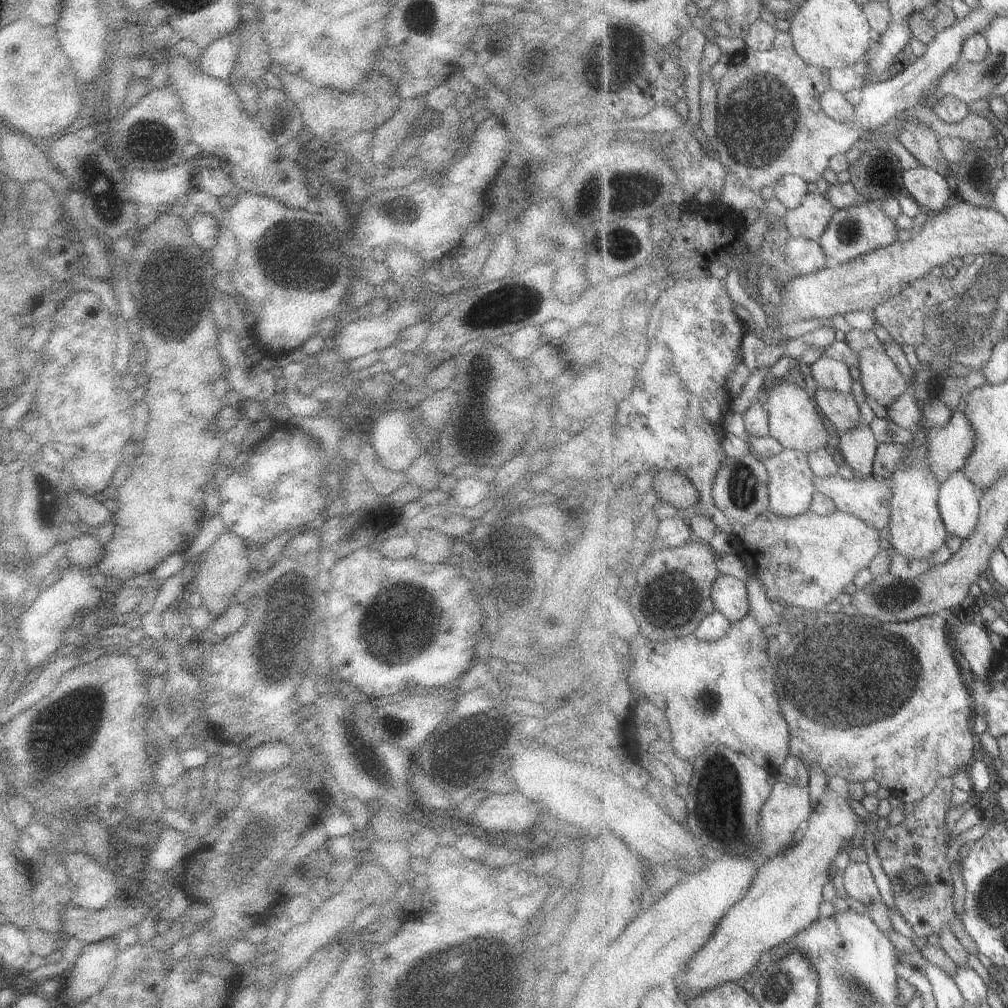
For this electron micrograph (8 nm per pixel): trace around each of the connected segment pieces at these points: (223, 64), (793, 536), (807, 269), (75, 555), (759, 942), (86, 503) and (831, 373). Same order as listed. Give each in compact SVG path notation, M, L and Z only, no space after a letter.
M233 33L210 44L201 54L198 65L204 74L228 83L238 53L236 35Z
M772 509L758 517L756 522L746 526L746 531L741 536L745 548L742 548L740 557L746 564L748 582L751 577L760 577L765 584L771 599L779 599L786 607L785 612L794 611L824 611L830 604L836 605L836 598L853 590L856 576L874 562L880 551L886 545L880 538L880 529L853 514L838 511L831 515L823 515L816 511L789 517L778 516Z
M793 237L786 245L787 259L801 274L809 275L821 271L830 264L822 243L816 239L806 237Z
M88 533L79 534L67 546L67 557L70 560L70 565L79 566L88 570L92 566L98 568L105 553L105 545L98 541L96 535L92 536Z
M834 778L828 783L827 791L819 800L816 810L807 822L807 833L800 843L795 843L787 851L768 859L760 872L758 880L754 880L754 888L750 888L722 919L722 926L718 926L718 932L714 938L710 938L710 944L702 948L700 952L690 961L684 976L678 984L680 1000L684 1000L683 1007L695 997L708 993L713 989L722 987L728 983L743 983L756 967L762 967L762 956L764 952L776 950L786 945L802 931L814 925L822 916L820 906L825 900L825 888L835 876L835 860L844 852L852 850L852 840L856 838L858 830L862 827L864 820L858 815L852 806L852 794L850 794L850 781L846 778Z
M76 488L68 494L64 494L64 498L70 500L70 506L77 512L80 520L86 522L89 526L99 528L112 520L112 511L104 504L96 502L94 497L85 495Z
M824 356L818 362L811 365L810 369L818 387L834 389L845 393L852 392L855 380L849 364Z

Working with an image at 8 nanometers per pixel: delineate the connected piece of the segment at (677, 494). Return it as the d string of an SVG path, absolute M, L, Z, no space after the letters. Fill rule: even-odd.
M661 470L653 475L653 478L659 501L674 505L683 513L693 510L698 504L699 488L683 471Z

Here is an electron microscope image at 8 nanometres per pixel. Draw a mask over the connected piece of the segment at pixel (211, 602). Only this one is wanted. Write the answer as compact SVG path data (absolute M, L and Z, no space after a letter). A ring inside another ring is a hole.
M227 530L219 534L218 538L202 552L202 562L192 590L202 596L202 608L208 611L215 620L236 603L236 594L244 590L246 583L251 582L252 573L245 540Z

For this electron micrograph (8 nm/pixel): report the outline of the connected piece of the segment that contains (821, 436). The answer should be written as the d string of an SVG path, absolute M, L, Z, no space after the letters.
M796 376L767 384L762 399L771 414L771 434L780 440L786 449L798 449L805 453L820 449L834 449L830 444L832 434L826 422L822 420L822 414L818 412L819 406L814 404L812 396Z

